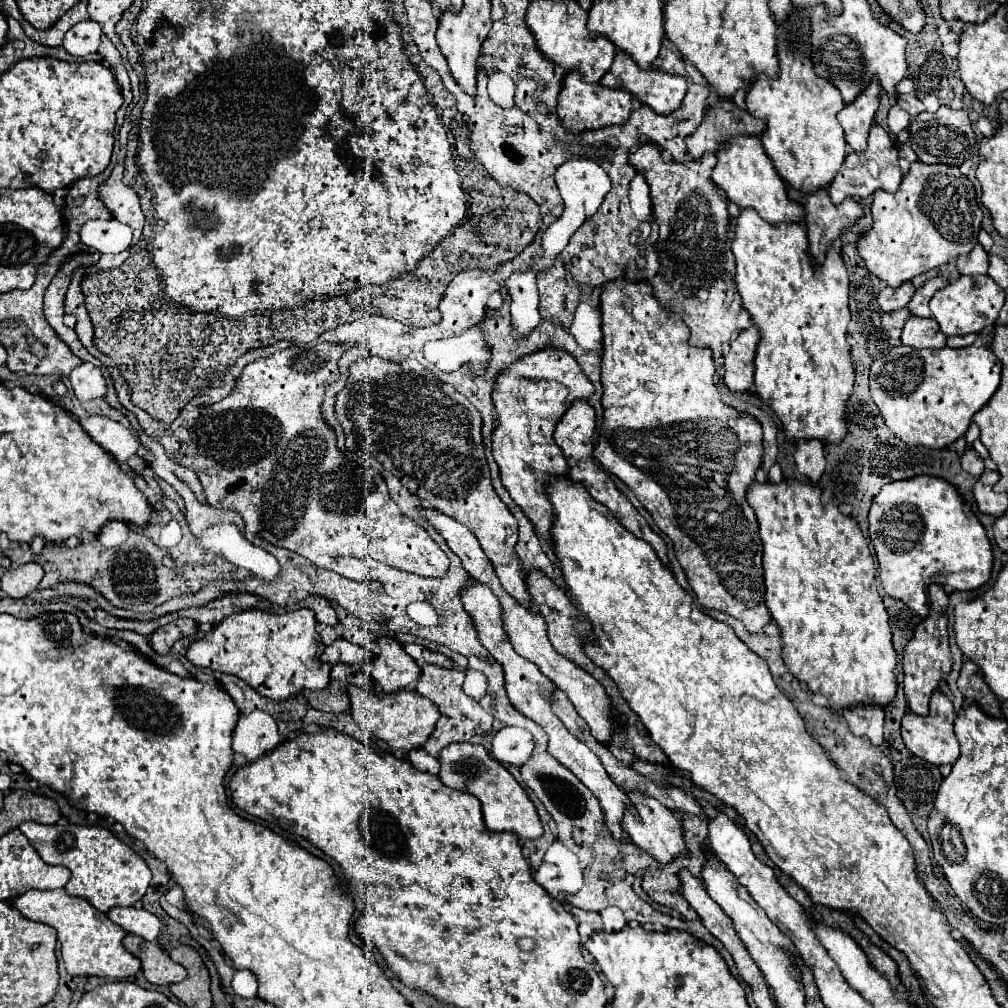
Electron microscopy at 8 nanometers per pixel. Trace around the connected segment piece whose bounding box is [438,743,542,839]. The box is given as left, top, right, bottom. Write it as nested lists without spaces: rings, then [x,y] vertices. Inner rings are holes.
[[[450,743],[440,751],[440,781],[464,793],[470,793],[480,799],[484,823],[490,831],[512,831],[524,839],[538,839],[542,835],[542,823],[534,809],[534,803],[520,787],[520,783],[508,773],[508,769],[496,761],[486,747],[474,743]]]

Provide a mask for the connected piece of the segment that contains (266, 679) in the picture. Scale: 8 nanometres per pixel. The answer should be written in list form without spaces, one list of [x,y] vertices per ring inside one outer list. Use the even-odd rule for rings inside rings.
[[[296,609],[286,615],[240,611],[208,631],[204,639],[194,641],[186,659],[196,667],[236,675],[272,701],[286,701],[304,689],[328,687],[332,665],[320,661],[320,651],[324,651],[324,645],[316,631],[314,611]]]

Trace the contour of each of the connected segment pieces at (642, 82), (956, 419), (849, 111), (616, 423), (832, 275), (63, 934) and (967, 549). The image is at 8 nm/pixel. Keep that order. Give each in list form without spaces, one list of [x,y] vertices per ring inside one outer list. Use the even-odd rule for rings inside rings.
[[[620,53],[614,57],[614,63],[610,67],[610,71],[602,77],[600,81],[604,87],[610,89],[626,89],[628,93],[632,93],[640,103],[652,107],[652,111],[656,111],[658,115],[670,115],[672,111],[680,109],[682,99],[686,95],[686,79],[678,77],[678,75],[668,75],[664,71],[658,69],[648,69],[642,71],[640,67],[636,67],[636,63],[632,63],[632,59],[628,59],[628,55]]]
[[[968,345],[962,349],[916,349],[916,347],[894,347],[888,355],[874,361],[870,367],[870,391],[872,399],[882,411],[886,425],[906,445],[922,445],[928,449],[942,449],[962,437],[974,417],[994,395],[1000,383],[998,357],[988,347]]]
[[[872,79],[872,83],[866,87],[866,91],[862,95],[858,95],[858,99],[850,105],[846,105],[840,113],[838,113],[838,121],[846,133],[846,143],[850,147],[850,151],[864,151],[866,147],[866,139],[868,139],[868,131],[874,123],[874,113],[878,109],[878,93],[880,93],[880,85],[876,85],[878,81]]]
[[[616,279],[608,283],[602,291],[602,335],[604,335],[604,353],[602,353],[602,387],[604,387],[604,397],[602,397],[602,407],[604,407],[604,419],[602,419],[602,429],[598,433],[598,441],[594,447],[594,459],[612,475],[616,475],[634,495],[636,499],[644,505],[644,509],[652,515],[654,523],[662,533],[670,537],[674,543],[676,559],[684,567],[688,583],[692,591],[698,597],[698,603],[706,609],[718,609],[724,611],[738,621],[744,623],[744,627],[750,633],[760,633],[766,623],[770,623],[770,613],[764,605],[764,571],[762,571],[762,541],[758,535],[758,521],[754,517],[754,511],[750,505],[746,505],[746,489],[756,477],[756,471],[762,465],[762,427],[758,421],[754,421],[750,415],[744,415],[720,401],[720,393],[712,381],[714,375],[714,361],[712,353],[708,347],[698,349],[688,345],[688,327],[682,323],[680,317],[670,315],[662,309],[662,305],[656,301],[652,295],[652,287],[646,281],[640,283],[630,283],[624,279]],[[684,421],[714,421],[712,425],[678,425]]]
[[[742,209],[732,243],[736,257],[736,287],[744,309],[760,331],[756,351],[756,395],[778,415],[788,441],[818,439],[824,443],[840,443],[848,433],[846,407],[854,391],[854,367],[850,361],[850,345],[846,341],[849,309],[849,278],[840,255],[828,251],[824,265],[814,265],[808,253],[806,229],[798,223],[766,223],[756,211]]]
[[[64,889],[28,891],[14,899],[14,907],[32,921],[46,923],[58,931],[60,951],[70,975],[96,975],[108,979],[126,979],[140,971],[140,959],[122,947],[124,929],[108,919],[106,913],[92,907],[80,897],[70,897]]]
[[[912,477],[908,481],[886,483],[880,493],[872,499],[868,513],[870,519],[870,543],[878,559],[878,575],[886,595],[900,599],[920,617],[926,613],[926,595],[932,583],[950,585],[954,591],[974,591],[988,583],[992,571],[992,545],[988,541],[986,529],[974,515],[970,507],[960,499],[956,489],[940,477]]]

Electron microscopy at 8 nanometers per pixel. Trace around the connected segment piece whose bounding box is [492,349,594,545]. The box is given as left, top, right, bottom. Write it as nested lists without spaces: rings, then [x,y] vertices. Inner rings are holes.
[[[542,349],[532,355],[526,355],[518,359],[504,375],[498,377],[492,399],[498,413],[498,429],[492,435],[492,453],[500,467],[500,477],[504,487],[508,489],[514,503],[528,515],[528,519],[534,523],[534,529],[538,535],[542,535],[548,545],[552,545],[552,523],[554,523],[554,507],[546,495],[546,485],[550,485],[554,479],[568,479],[568,463],[560,451],[560,447],[554,443],[554,429],[556,423],[562,419],[562,415],[570,409],[570,405],[578,399],[590,399],[594,393],[594,385],[588,381],[588,377],[580,371],[578,363],[572,355],[556,349]]]

